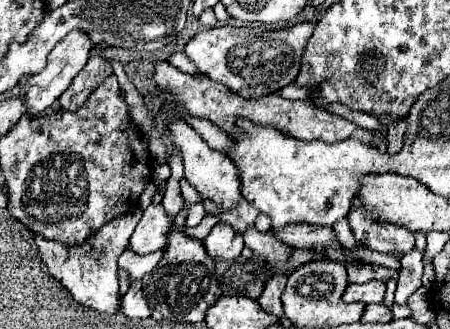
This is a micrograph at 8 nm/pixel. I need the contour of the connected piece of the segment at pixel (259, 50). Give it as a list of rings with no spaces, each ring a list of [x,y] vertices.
[[[309,22],[273,32],[257,32],[255,28],[247,26],[215,26],[193,36],[185,44],[185,54],[197,66],[199,74],[221,82],[231,92],[237,92],[243,98],[259,98],[273,94],[295,80],[305,44],[311,34],[313,24]]]

